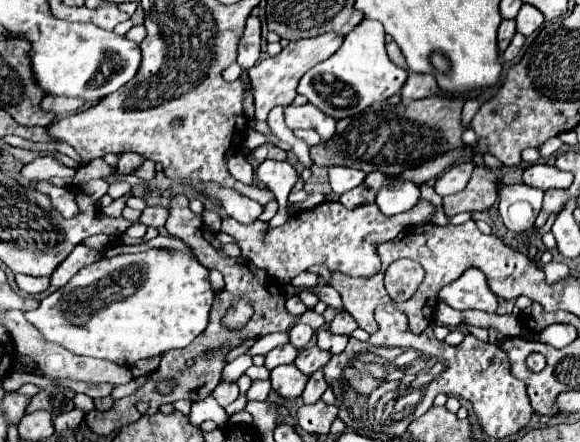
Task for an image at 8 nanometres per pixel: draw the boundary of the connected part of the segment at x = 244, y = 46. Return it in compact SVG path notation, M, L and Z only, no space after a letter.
M249 17L237 49L237 63L241 65L243 71L251 69L257 63L259 43L261 43L261 21L257 17Z

